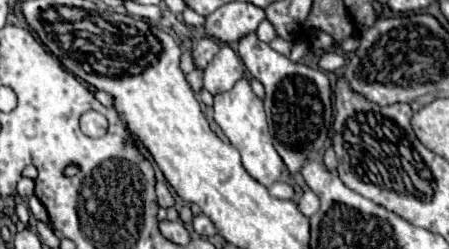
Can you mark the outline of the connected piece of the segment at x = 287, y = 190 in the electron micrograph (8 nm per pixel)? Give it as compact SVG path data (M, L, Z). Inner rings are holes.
M277 181L269 187L269 193L277 199L291 199L293 197L293 187L289 183L283 183L283 181Z

